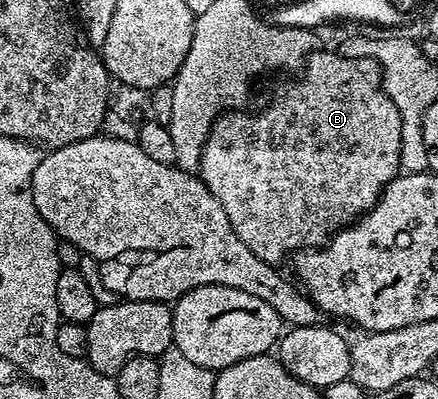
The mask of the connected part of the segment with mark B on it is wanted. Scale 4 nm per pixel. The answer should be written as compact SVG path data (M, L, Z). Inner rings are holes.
M320 50L310 52L300 73L302 76L298 80L291 81L262 112L229 110L218 116L209 127L209 136L205 139L201 151L199 179L205 183L207 190L211 190L211 194L215 194L219 206L223 206L223 211L227 213L227 222L231 222L231 230L239 234L239 242L243 242L243 246L247 246L251 254L274 266L280 265L279 262L284 256L289 258L307 248L320 248L336 232L360 220L365 213L376 206L381 191L396 179L403 168L399 110L395 108L395 102L391 102L391 98L381 86L380 66L369 56L358 55L354 58L352 55L338 52L320 52Z

